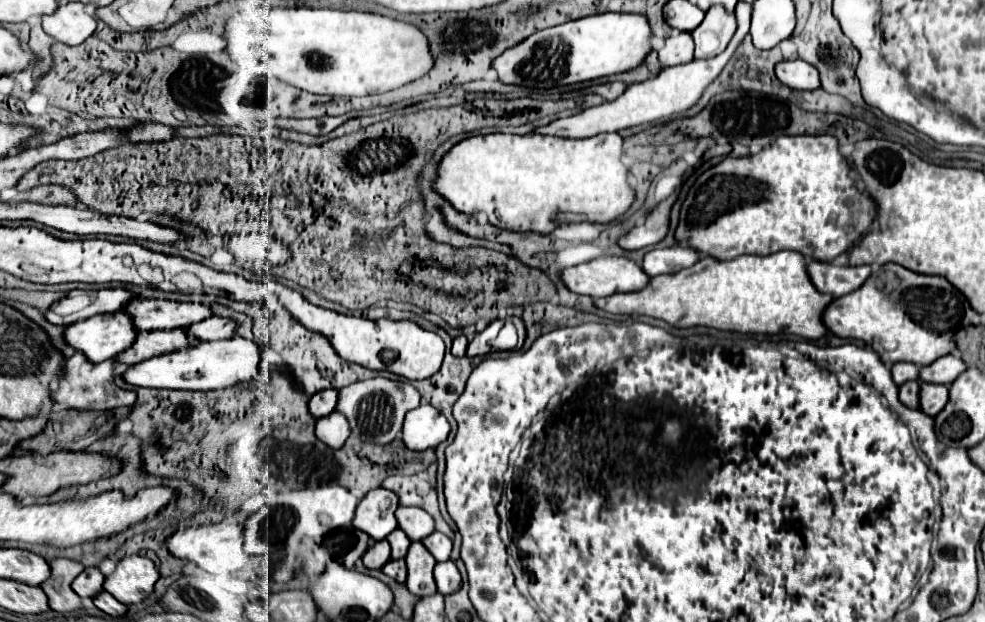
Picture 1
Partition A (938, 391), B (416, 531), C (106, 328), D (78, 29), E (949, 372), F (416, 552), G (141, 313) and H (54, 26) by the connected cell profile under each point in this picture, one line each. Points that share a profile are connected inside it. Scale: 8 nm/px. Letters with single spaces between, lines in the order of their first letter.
A
B
C
D H
E
F
G

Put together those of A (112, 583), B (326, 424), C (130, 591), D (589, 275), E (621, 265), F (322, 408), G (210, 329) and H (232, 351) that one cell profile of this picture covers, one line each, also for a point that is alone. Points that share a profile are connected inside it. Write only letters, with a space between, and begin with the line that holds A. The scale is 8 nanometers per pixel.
A C
B
D E
F
G
H

